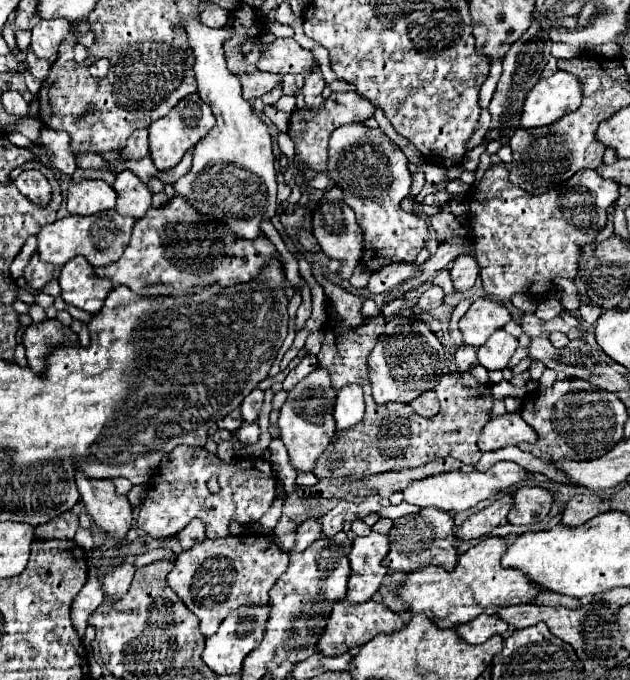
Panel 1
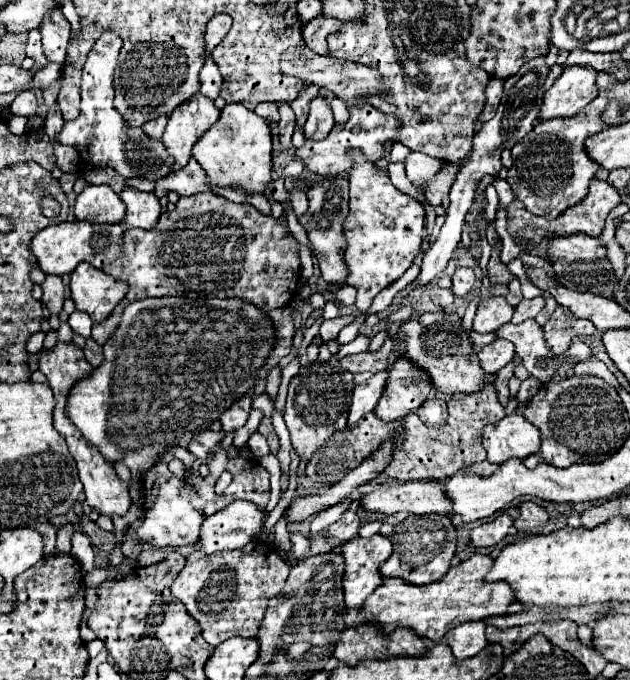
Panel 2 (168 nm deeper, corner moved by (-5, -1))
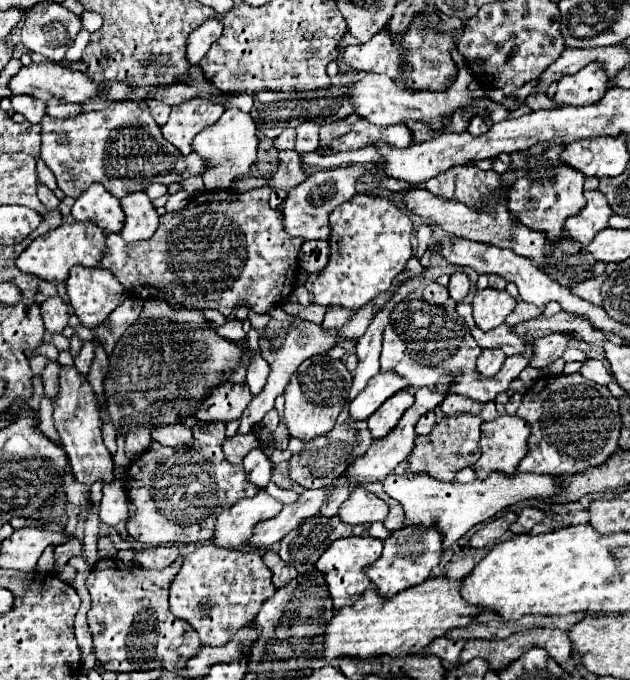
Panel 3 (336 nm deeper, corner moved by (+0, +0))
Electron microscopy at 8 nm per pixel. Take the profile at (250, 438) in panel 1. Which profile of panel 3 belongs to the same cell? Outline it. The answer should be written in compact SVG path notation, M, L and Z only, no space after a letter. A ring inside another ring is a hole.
M261 448L257 450L251 450L247 454L247 458L243 460L243 468L245 468L245 474L249 478L251 484L255 484L257 488L265 488L271 480L271 460L265 456L265 452Z

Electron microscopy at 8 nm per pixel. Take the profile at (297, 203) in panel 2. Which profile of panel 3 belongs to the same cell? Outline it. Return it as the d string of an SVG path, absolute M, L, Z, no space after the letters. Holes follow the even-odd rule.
M289 150L279 152L279 160L281 162L279 162L279 170L277 170L275 178L271 178L267 182L269 188L291 190L293 186L301 184L307 178L307 174L303 170L303 162L301 162L301 158L299 158L297 152L289 152Z

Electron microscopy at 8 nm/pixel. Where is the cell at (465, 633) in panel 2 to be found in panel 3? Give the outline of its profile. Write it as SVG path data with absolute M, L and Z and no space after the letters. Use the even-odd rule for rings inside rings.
M437 638L437 640L433 640L425 650L423 650L423 654L427 654L427 656L437 656L437 658L441 658L441 660L445 660L445 662L457 662L459 660L459 652L463 650L463 646L465 646L465 642L463 640L449 640L449 638Z

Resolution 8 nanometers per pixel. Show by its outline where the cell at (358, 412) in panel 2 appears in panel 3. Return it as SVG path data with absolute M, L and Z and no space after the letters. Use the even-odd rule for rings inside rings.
M379 372L367 388L351 402L351 416L357 420L367 420L391 394L397 394L399 390L409 388L411 384L403 380L399 374L393 372Z

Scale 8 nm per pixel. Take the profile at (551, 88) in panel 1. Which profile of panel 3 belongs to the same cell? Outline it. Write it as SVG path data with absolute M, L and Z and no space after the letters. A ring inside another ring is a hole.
M591 62L583 70L571 76L563 76L559 80L557 94L553 102L571 104L571 106L587 106L599 102L609 88L607 72L601 62Z

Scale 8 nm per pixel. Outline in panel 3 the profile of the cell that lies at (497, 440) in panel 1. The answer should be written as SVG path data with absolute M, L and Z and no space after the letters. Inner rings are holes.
M499 416L493 422L483 422L481 426L481 458L473 464L475 476L479 480L493 472L513 474L517 464L527 454L529 422L517 416Z

